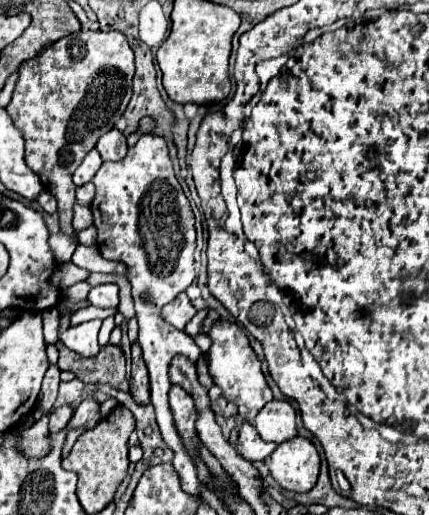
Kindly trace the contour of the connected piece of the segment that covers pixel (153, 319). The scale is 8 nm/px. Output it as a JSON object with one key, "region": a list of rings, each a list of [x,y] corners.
{"region":[[[143,133],[139,141],[133,147],[129,147],[125,159],[117,163],[103,163],[97,175],[93,177],[93,185],[95,199],[91,203],[91,211],[95,217],[95,227],[99,231],[97,247],[105,259],[121,261],[129,269],[127,279],[133,287],[135,313],[139,321],[139,343],[143,349],[143,359],[149,367],[151,403],[157,413],[159,429],[163,433],[165,443],[175,451],[173,467],[181,475],[181,487],[187,493],[201,497],[199,495],[201,481],[197,479],[197,471],[189,453],[185,453],[181,445],[169,411],[167,393],[171,381],[167,377],[167,367],[177,353],[186,353],[192,361],[197,361],[202,352],[195,345],[193,337],[173,329],[173,325],[161,319],[161,307],[173,301],[195,279],[193,271],[195,219],[191,205],[175,177],[165,139],[153,133]]]}

